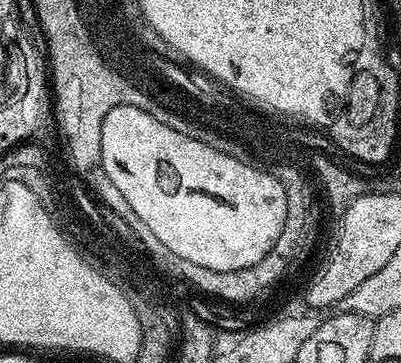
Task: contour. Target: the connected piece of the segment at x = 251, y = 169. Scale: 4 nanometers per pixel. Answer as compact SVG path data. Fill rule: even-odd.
M121 105L107 112L102 127L102 153L99 167L119 187L123 199L131 203L135 215L170 251L175 251L187 263L225 271L239 271L259 263L278 248L277 240L287 226L287 195L283 183L264 168L241 162L223 151L189 135L167 127L151 114L129 105Z

